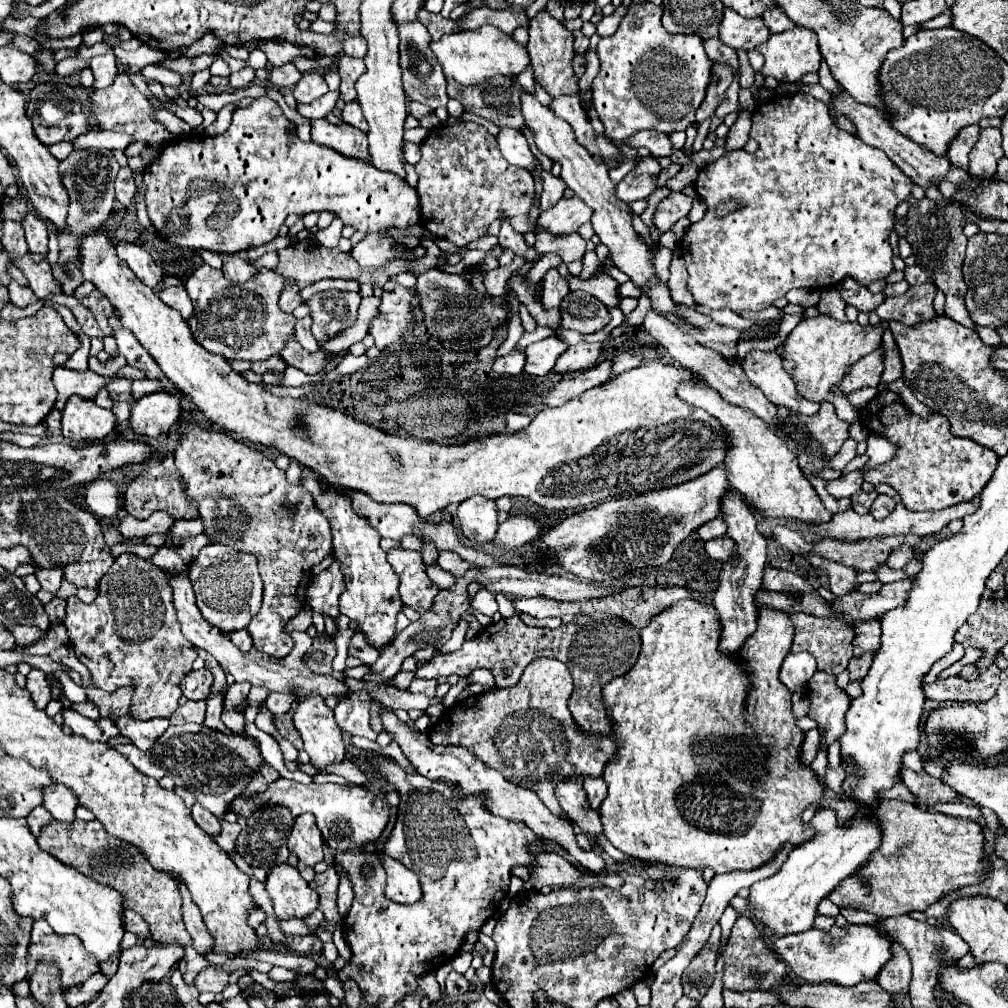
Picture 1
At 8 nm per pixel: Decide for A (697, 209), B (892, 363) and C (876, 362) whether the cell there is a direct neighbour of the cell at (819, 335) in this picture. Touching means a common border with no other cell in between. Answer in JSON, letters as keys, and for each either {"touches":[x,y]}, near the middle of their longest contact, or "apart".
{"A":"apart","B":{"touches":[881,335]},"C":{"touches":[851,367]}}

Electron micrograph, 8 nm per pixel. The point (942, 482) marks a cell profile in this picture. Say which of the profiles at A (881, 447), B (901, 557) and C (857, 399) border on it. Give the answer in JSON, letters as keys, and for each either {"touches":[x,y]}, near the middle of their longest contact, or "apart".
{"A":{"touches":[890,443]},"B":"apart","C":{"touches":[869,401]}}

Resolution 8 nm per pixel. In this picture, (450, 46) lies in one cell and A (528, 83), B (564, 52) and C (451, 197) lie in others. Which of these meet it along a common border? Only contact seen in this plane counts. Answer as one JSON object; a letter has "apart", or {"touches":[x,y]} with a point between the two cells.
{"A":{"touches":[522,71]},"B":{"touches":[529,55]},"C":"apart"}

